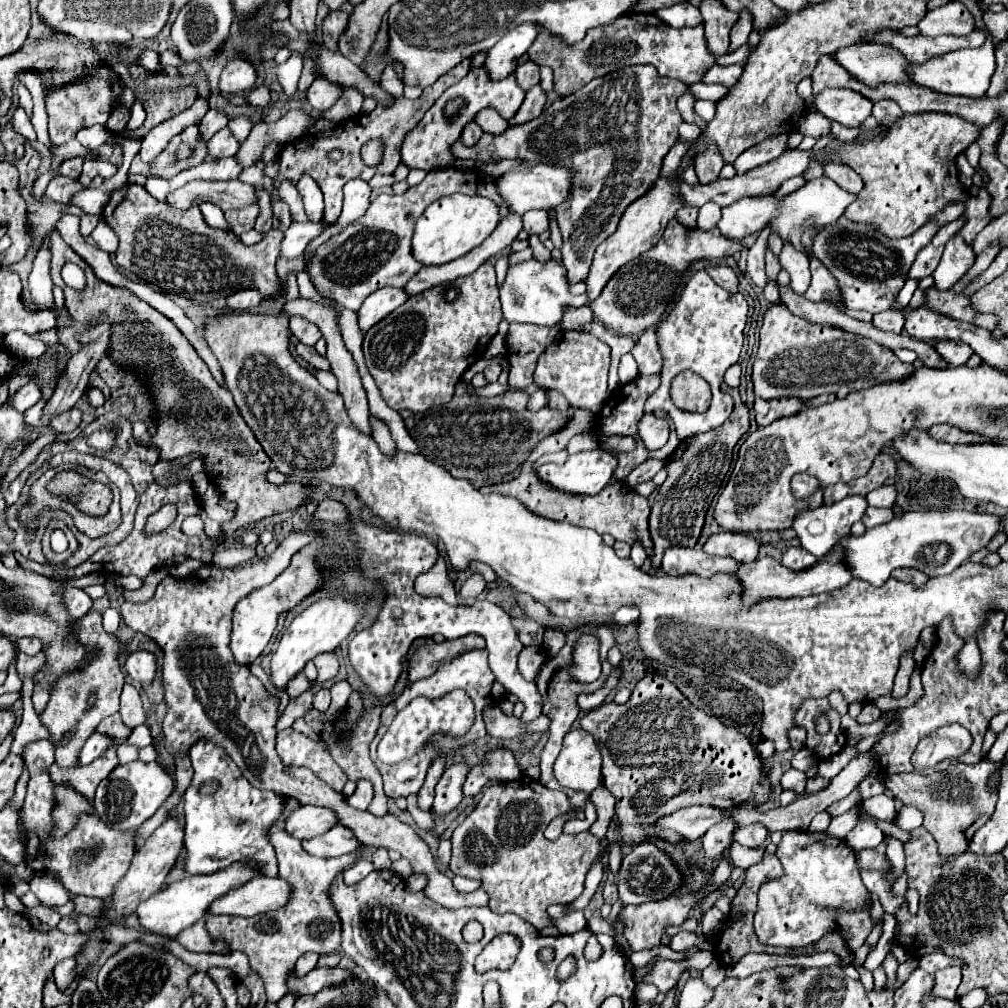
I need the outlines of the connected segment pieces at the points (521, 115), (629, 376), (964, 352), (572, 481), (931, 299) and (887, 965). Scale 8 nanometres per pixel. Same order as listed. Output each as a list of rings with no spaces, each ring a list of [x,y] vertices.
[[[540,85],[532,87],[528,93],[526,93],[526,99],[522,103],[522,107],[516,111],[516,117],[512,121],[508,121],[510,125],[520,125],[520,123],[526,123],[526,121],[532,121],[534,117],[538,117],[542,113],[542,107],[546,103],[546,93],[540,89]]]
[[[630,353],[623,355],[620,359],[620,367],[618,367],[618,375],[620,375],[620,383],[632,382],[638,374],[637,364]]]
[[[940,341],[936,345],[936,351],[942,355],[942,359],[946,359],[946,363],[950,363],[952,367],[954,365],[964,365],[970,355],[974,353],[970,345],[966,343],[950,343],[950,341]]]
[[[584,451],[570,455],[566,463],[544,463],[536,469],[542,483],[570,495],[594,495],[610,483],[616,469],[614,455],[606,451]]]
[[[936,287],[926,289],[926,305],[942,315],[948,315],[952,319],[966,321],[966,323],[976,323],[978,327],[984,327],[990,331],[994,331],[998,325],[998,317],[974,311],[970,297],[956,295],[952,291],[938,291]]]
[[[888,953],[886,959],[884,959],[884,963],[882,963],[882,967],[884,967],[886,975],[888,975],[888,987],[890,987],[890,985],[894,983],[894,979],[896,979],[896,969],[898,969],[898,961],[896,961],[896,957],[894,957],[892,953]]]

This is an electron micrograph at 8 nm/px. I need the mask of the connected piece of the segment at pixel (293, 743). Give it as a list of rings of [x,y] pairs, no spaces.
[[[284,729],[278,731],[276,751],[284,765],[306,767],[322,781],[326,781],[334,791],[342,791],[346,783],[346,773],[336,771],[336,763],[322,741],[314,741],[310,737],[302,737],[302,733]]]

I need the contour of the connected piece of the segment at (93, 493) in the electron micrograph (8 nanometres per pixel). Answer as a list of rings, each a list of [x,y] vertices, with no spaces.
[[[74,469],[56,473],[46,489],[52,495],[66,497],[70,503],[76,503],[76,507],[90,517],[104,517],[112,503],[112,491],[108,485],[88,479]]]

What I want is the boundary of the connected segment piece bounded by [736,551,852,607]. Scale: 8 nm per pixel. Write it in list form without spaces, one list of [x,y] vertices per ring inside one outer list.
[[[834,551],[828,553],[826,557],[822,557],[814,567],[806,569],[806,571],[790,571],[786,569],[780,561],[772,559],[772,557],[764,557],[764,559],[756,559],[754,563],[742,565],[736,571],[736,579],[742,583],[742,595],[744,595],[744,607],[750,607],[752,603],[758,603],[762,599],[790,599],[790,597],[806,597],[806,595],[818,595],[818,593],[826,593],[826,591],[834,591],[844,587],[848,581],[852,581],[852,575],[848,571],[848,567],[842,561],[842,553]]]

